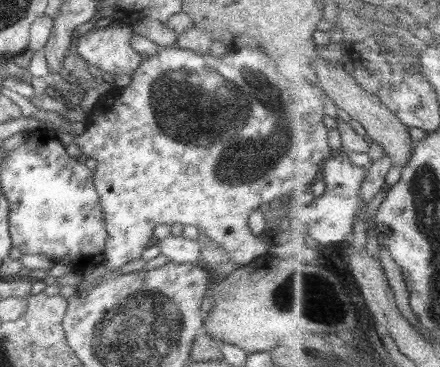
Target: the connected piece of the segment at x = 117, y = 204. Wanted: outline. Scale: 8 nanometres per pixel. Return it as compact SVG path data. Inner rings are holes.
M173 47L159 50L141 61L139 67L136 67L129 76L130 81L127 86L108 88L105 94L99 96L87 115L85 129L74 137L73 142L85 157L97 161L96 168L92 170L92 184L99 199L106 233L100 262L107 267L109 273L139 258L141 253L149 248L155 227L172 226L175 223L195 227L199 234L205 235L209 241L217 243L227 252L229 256L227 261L238 266L245 266L259 255L266 253L268 239L263 235L253 237L247 225L247 218L251 212L265 209L274 214L278 207L289 200L306 198L308 188L321 177L323 164L333 155L333 148L328 140L329 134L333 131L332 123L328 119L329 105L321 97L317 97L315 101L291 101L295 97L291 97L291 85L287 83L287 79L283 79L283 70L284 68L279 63L273 63L267 55L253 51L253 49L239 49L237 53L227 51L223 56L217 57L211 56L210 53L199 55L193 51Z

